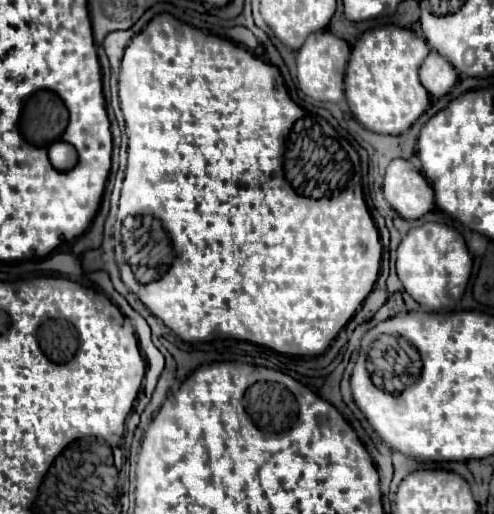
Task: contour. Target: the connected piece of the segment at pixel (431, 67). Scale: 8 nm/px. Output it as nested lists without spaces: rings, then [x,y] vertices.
[[[431,51],[419,69],[419,77],[429,95],[443,97],[453,89],[459,75],[447,59],[437,55],[437,51]]]

